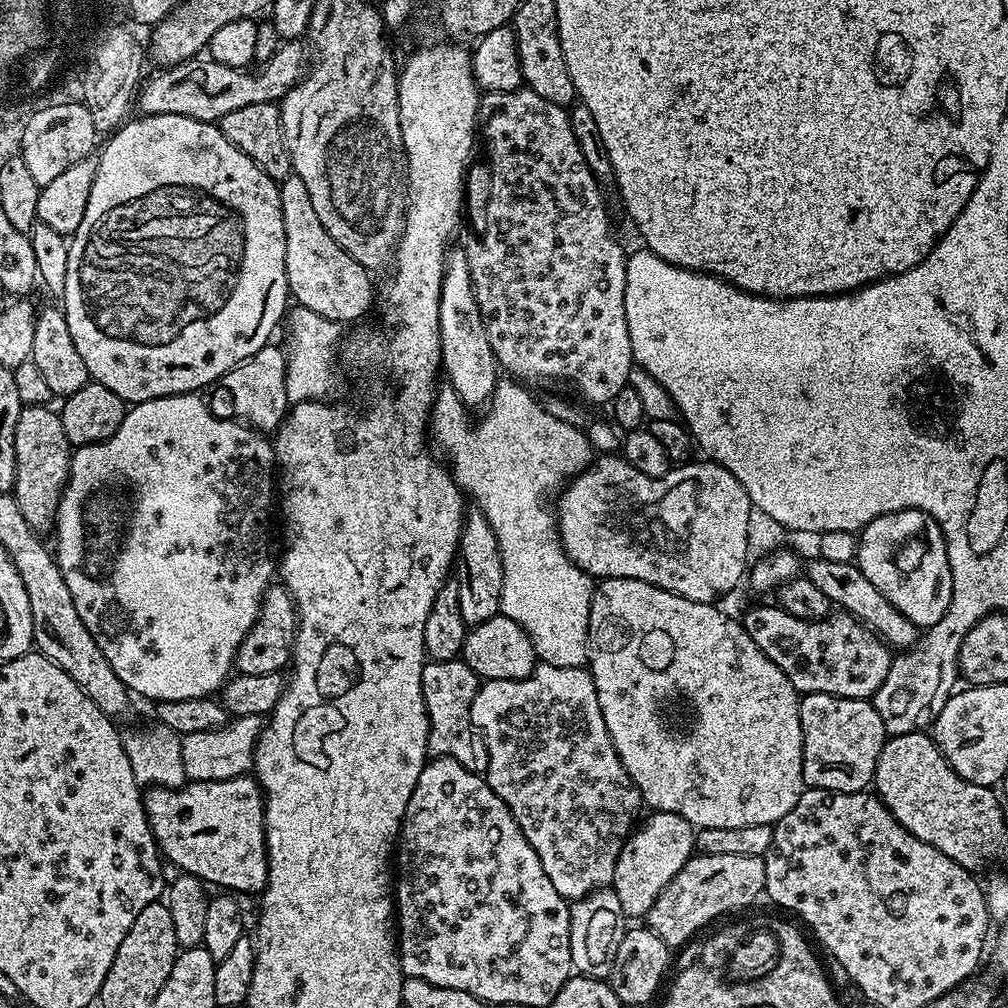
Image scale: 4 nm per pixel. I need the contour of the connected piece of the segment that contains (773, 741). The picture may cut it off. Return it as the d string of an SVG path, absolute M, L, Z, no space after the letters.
M634 578L601 579L592 590L590 622L588 623L590 671L594 678L594 690L598 694L598 706L602 706L602 718L606 718L606 730L614 742L614 750L618 754L618 758L622 762L622 766L626 766L626 770L630 774L630 778L638 786L641 801L643 801L647 807L649 804L649 809L657 812L678 814L682 818L689 820L697 829L709 828L710 826L775 825L777 820L780 820L786 814L790 814L790 810L794 810L794 806L798 802L798 798L802 793L804 793L806 787L804 782L804 743L802 742L802 722L800 721L801 697L798 695L796 687L786 678L786 674L782 674L782 670L778 670L778 666L774 666L774 662L770 662L770 658L766 658L766 654L762 654L762 650L758 650L758 646L750 638L750 634L746 634L743 623L741 623L739 619L731 620L726 613L719 612L716 607L717 605L715 603L703 604L702 602L694 602L690 598L682 598L678 594L667 592L665 588L659 588L658 586L647 584L641 580L635 580Z

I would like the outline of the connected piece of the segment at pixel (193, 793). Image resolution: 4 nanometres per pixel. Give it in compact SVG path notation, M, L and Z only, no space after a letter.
M242 775L226 781L191 781L185 783L183 788L162 788L152 786L143 793L144 812L148 816L148 825L152 828L152 836L156 839L156 846L160 855L167 863L174 865L181 873L189 876L197 876L205 885L217 884L217 889L231 890L233 893L263 893L268 881L268 851L266 850L266 838L264 837L264 791L260 789L260 781L251 775Z

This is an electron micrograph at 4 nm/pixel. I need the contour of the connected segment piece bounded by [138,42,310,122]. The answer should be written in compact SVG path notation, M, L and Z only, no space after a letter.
M284 42L269 60L263 61L257 72L222 66L210 58L185 60L183 64L165 67L153 80L145 79L139 85L139 111L145 116L178 114L195 120L219 122L226 114L242 106L254 106L258 102L270 104L283 100L284 95L304 79L309 56L309 49L303 43Z

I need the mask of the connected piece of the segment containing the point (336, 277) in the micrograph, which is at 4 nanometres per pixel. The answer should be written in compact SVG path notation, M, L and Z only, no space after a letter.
M296 175L279 181L280 221L286 230L286 282L291 299L306 310L314 310L327 320L347 325L347 320L360 320L374 306L374 284L368 269L355 261L326 232L314 211L314 202L306 191L306 182Z

